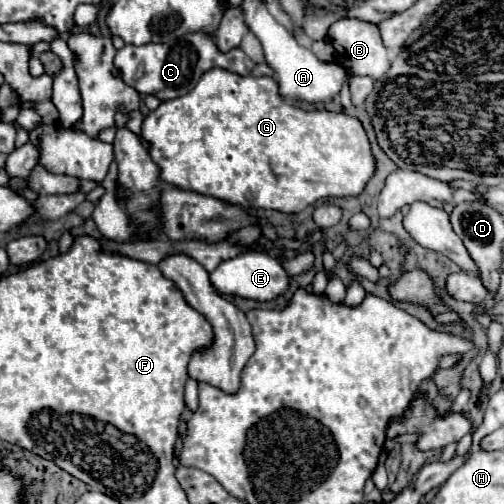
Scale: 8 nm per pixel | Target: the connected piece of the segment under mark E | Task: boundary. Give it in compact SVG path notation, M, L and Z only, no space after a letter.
M249 251L249 253L235 257L235 259L223 261L211 273L211 283L223 295L237 295L243 299L253 299L253 301L265 303L265 301L273 301L273 299L281 297L289 289L289 275L281 267L281 263L277 259L273 259L269 253Z

